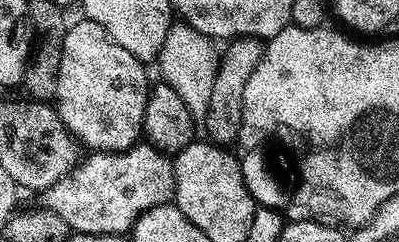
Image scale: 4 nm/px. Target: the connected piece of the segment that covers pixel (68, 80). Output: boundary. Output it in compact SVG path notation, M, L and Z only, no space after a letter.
M85 18L79 21L79 24L71 23L67 27L62 47L60 78L56 86L58 116L79 145L86 147L87 144L87 149L95 152L123 152L139 143L143 135L144 110L152 87L152 80L146 77L147 65L118 45L103 26Z

